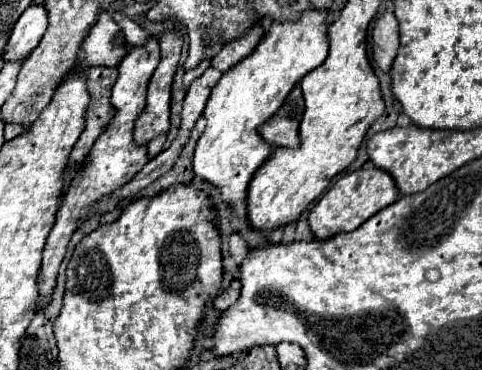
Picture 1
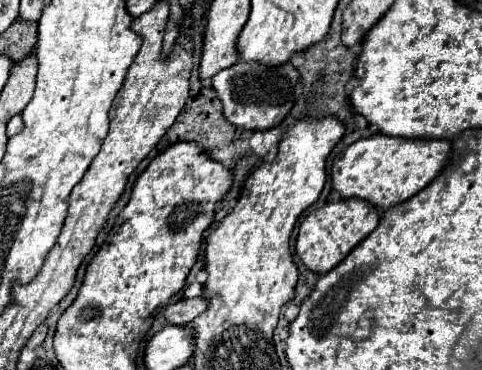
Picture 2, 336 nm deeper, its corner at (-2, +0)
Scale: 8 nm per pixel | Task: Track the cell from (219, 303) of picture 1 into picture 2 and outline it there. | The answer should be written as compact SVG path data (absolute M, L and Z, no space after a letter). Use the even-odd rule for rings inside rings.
M203 297L195 299L179 299L177 303L171 303L165 307L165 319L171 325L187 325L191 323L199 313L207 309L207 301Z

